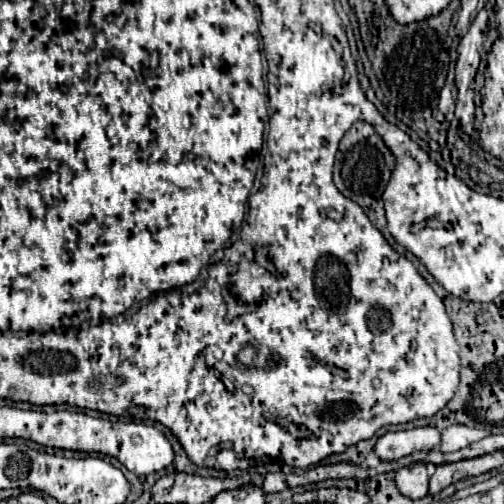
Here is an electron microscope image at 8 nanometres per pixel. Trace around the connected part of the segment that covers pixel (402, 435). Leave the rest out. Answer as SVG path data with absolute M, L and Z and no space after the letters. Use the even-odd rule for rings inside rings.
M417 426L401 432L387 432L375 444L381 460L399 460L417 450L433 450L441 444L441 432L435 426Z

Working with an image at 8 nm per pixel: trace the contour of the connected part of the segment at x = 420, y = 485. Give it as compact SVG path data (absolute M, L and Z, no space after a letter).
M423 462L405 466L405 468L397 470L395 482L397 482L397 488L401 490L401 494L405 494L409 498L423 498L429 490L427 466Z

